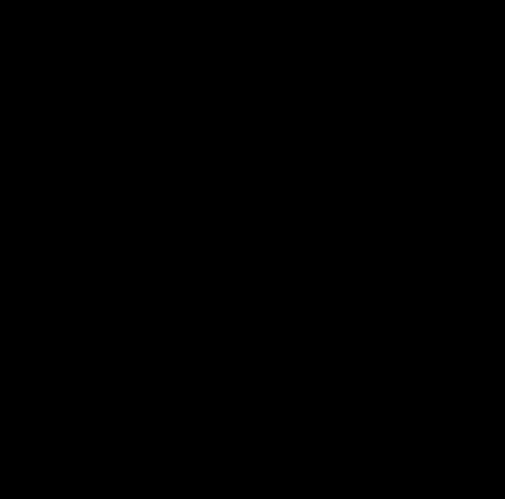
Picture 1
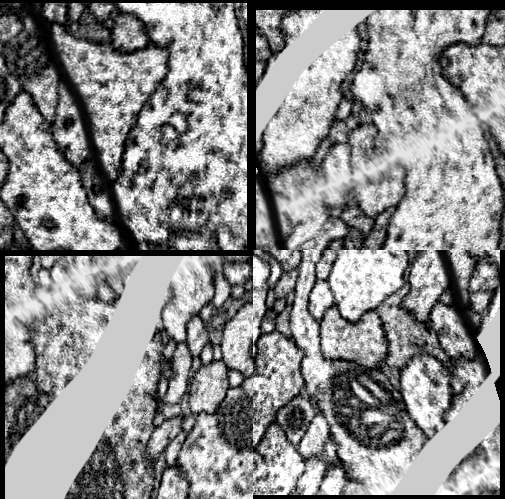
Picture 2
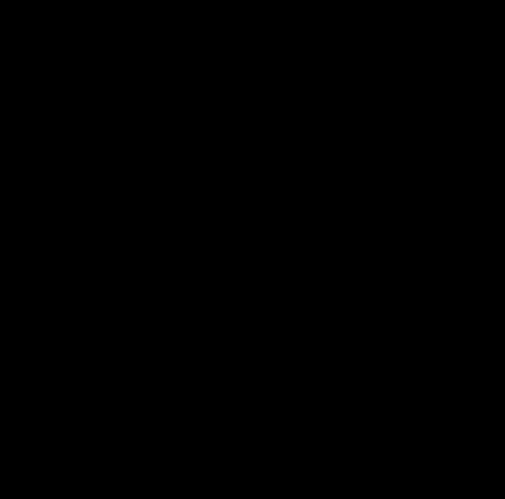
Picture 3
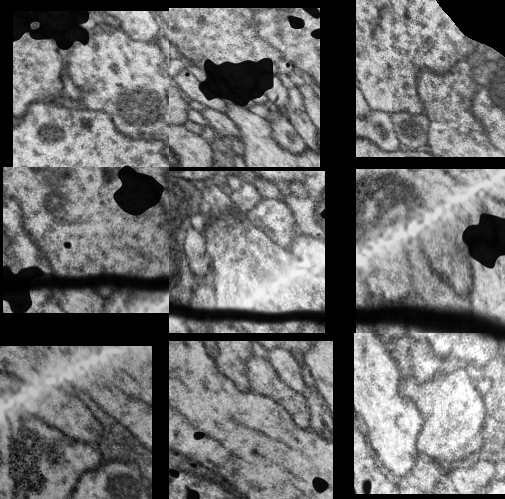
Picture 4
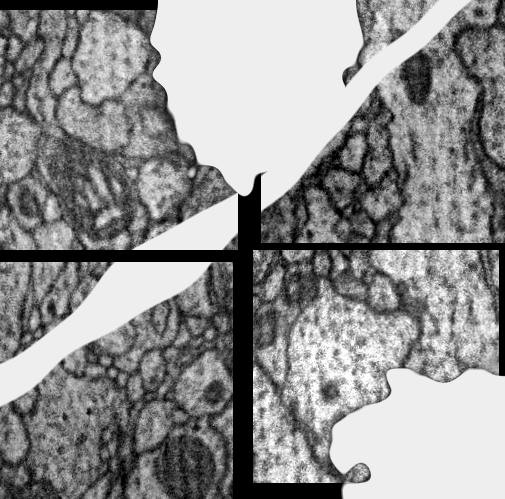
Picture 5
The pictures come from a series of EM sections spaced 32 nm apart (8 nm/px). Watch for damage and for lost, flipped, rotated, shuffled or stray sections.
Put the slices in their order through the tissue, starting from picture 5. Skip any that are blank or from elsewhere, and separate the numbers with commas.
5, 2, 4

